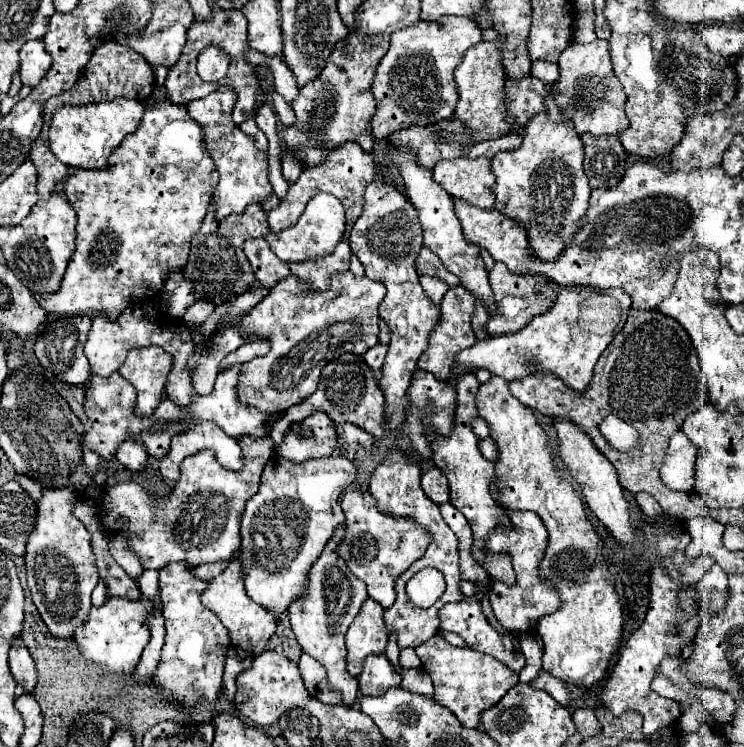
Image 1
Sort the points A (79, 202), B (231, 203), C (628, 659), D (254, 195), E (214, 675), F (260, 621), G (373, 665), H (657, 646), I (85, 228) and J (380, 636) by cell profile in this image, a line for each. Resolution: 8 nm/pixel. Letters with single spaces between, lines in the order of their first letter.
A I
B D
C H
E
F
G
J

